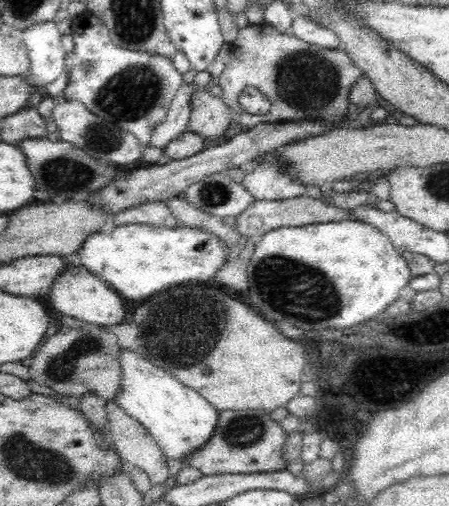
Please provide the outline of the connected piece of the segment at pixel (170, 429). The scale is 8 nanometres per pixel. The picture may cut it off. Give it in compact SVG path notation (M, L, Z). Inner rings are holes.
M120 347L116 360L121 376L120 391L111 401L145 427L168 458L184 461L187 453L209 439L218 412L200 393L127 347Z

